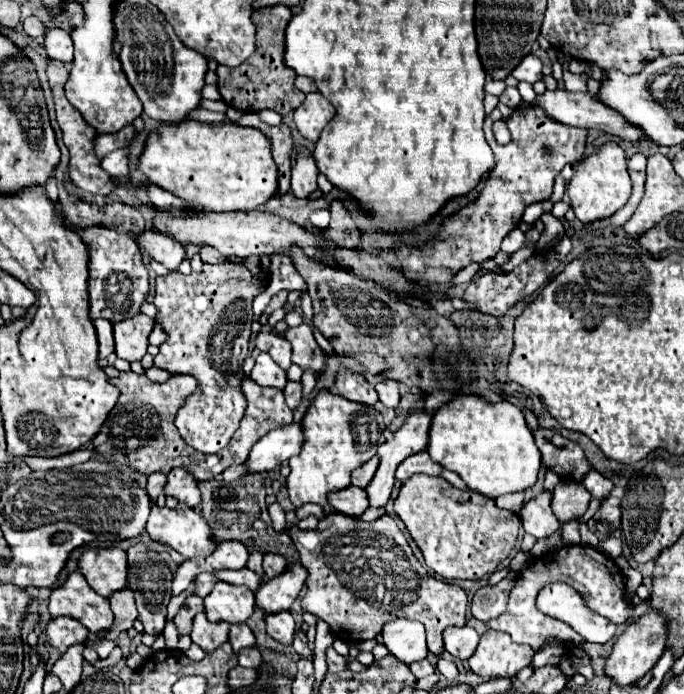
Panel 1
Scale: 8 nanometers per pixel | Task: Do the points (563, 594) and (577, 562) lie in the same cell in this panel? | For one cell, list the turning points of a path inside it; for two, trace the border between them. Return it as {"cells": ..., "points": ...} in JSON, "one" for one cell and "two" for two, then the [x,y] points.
{"cells":"two","points":[[537,600],[538,594],[547,585],[563,582],[569,584],[575,591],[577,591],[578,594],[581,594],[582,600],[588,607]]}

